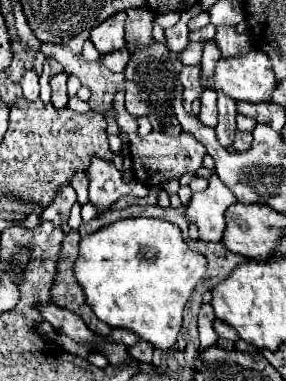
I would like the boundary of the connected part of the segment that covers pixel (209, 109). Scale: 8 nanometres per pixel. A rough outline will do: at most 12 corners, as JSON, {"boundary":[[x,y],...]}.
{"boundary":[[204,90],[202,110],[198,120],[214,128],[216,124],[216,96],[212,90]]}

